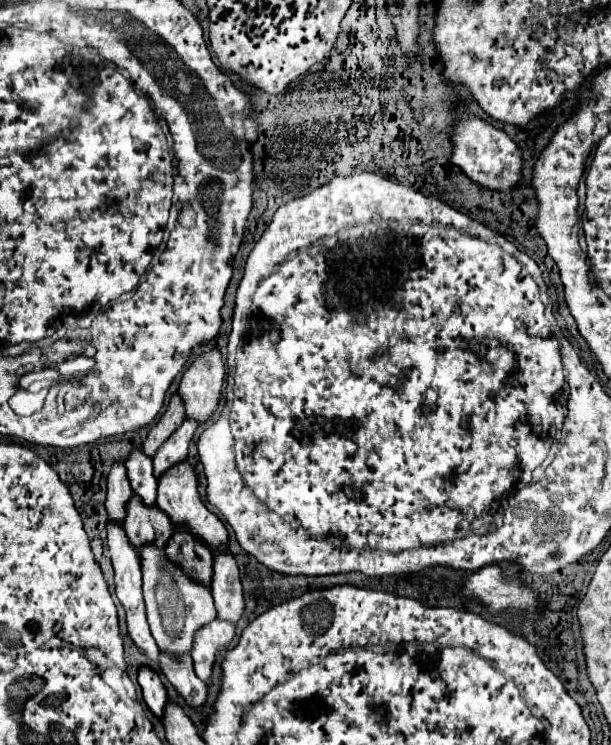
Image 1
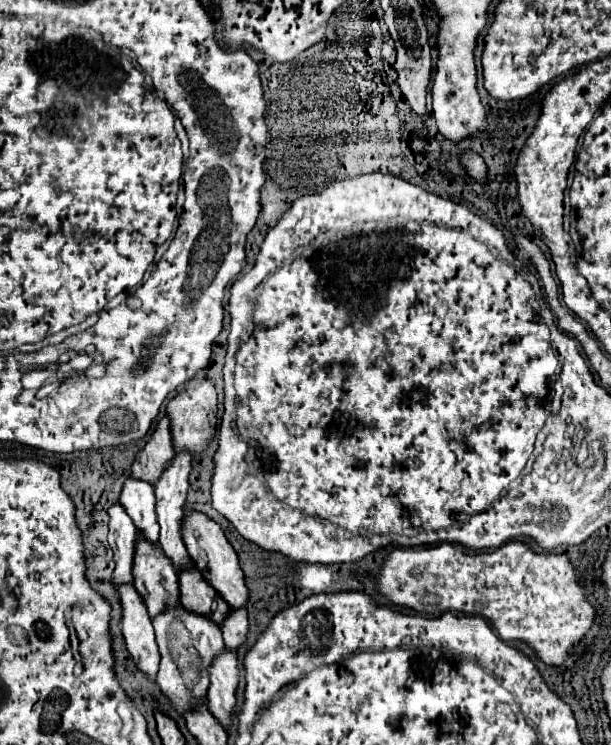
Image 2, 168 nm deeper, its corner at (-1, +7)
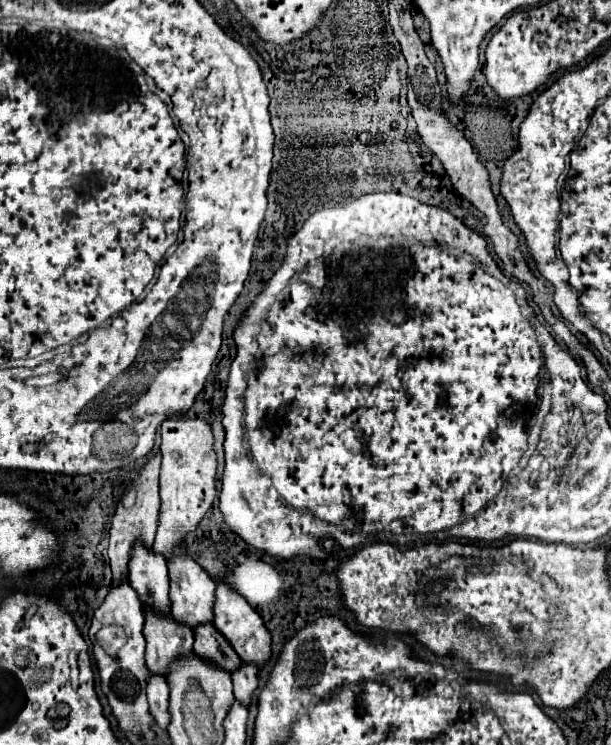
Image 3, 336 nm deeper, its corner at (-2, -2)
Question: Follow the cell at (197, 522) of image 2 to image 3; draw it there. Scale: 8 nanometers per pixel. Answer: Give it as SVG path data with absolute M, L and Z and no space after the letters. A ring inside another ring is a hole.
M218 585L216 587L214 613L216 613L214 627L228 639L228 643L238 653L238 657L244 659L244 663L256 663L256 667L264 667L270 661L270 657L272 657L272 649L270 649L272 637L270 637L270 631L264 627L262 617L246 603L244 597L234 593L226 585Z

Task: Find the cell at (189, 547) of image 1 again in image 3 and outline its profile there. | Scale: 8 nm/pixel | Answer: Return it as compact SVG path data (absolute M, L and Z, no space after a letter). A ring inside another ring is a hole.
M200 625L194 629L194 651L204 659L212 659L212 663L220 663L224 671L236 671L236 663L240 657L228 645L228 641L216 631L214 625Z

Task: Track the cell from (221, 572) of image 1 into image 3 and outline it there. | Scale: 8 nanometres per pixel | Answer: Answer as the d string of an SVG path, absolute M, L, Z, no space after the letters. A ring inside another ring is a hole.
M242 663L242 667L232 673L232 683L234 683L234 697L240 703L244 703L244 707L248 709L250 701L252 701L252 693L258 687L258 669L256 669L256 665Z

